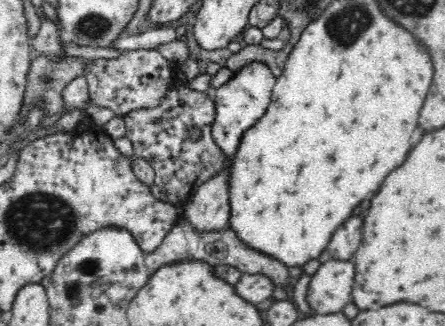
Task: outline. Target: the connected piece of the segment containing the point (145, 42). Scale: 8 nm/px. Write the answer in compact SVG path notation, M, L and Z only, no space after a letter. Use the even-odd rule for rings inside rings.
M171 26L157 27L148 29L139 35L120 35L119 39L115 39L109 48L119 49L121 51L138 50L138 49L156 49L159 45L169 43L176 40L175 28Z

